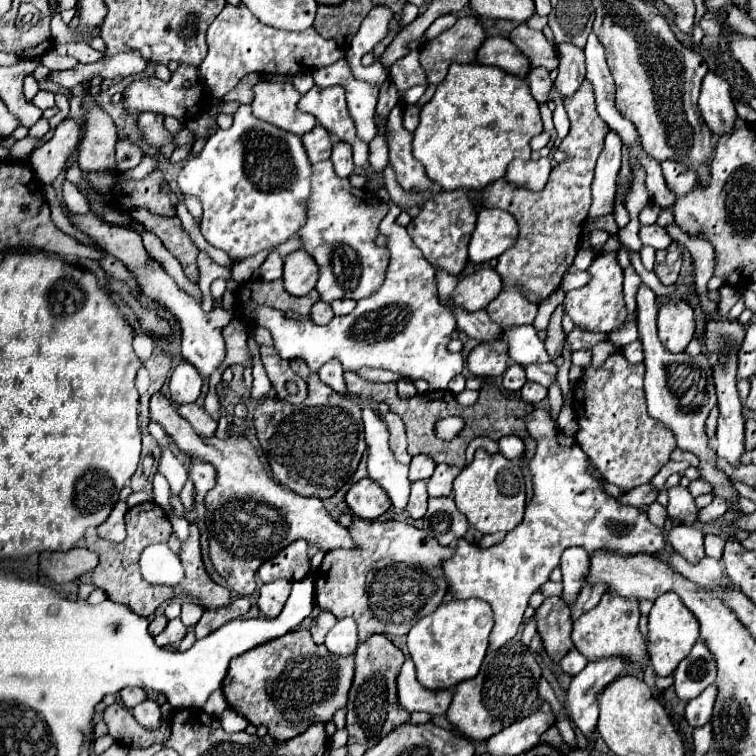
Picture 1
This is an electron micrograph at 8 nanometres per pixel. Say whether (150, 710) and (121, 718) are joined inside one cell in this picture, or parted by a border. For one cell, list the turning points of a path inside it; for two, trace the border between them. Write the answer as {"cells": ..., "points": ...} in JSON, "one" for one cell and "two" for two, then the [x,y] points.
{"cells":"two","points":[[132,711],[133,717],[135,717],[137,723],[140,723],[143,727],[146,727],[150,730],[157,730],[161,726],[162,720]]}

